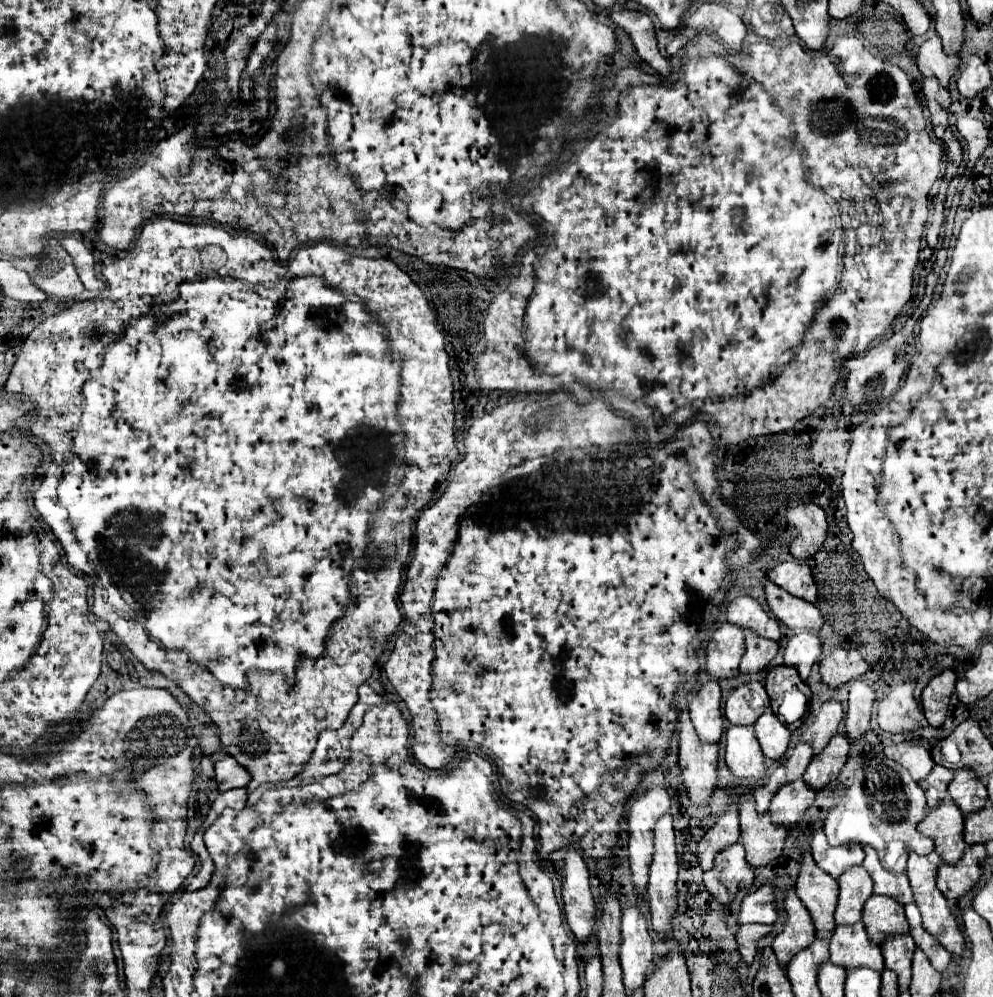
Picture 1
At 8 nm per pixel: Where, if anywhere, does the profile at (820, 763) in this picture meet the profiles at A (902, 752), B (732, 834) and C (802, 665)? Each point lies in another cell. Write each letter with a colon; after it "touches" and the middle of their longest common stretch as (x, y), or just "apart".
A: apart
B: apart
C: apart

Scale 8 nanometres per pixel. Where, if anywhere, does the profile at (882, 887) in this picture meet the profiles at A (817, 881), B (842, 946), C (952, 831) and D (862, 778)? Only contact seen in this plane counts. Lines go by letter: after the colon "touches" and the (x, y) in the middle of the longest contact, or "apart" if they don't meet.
A: apart
B: apart
C: apart
D: touches (881, 862)

